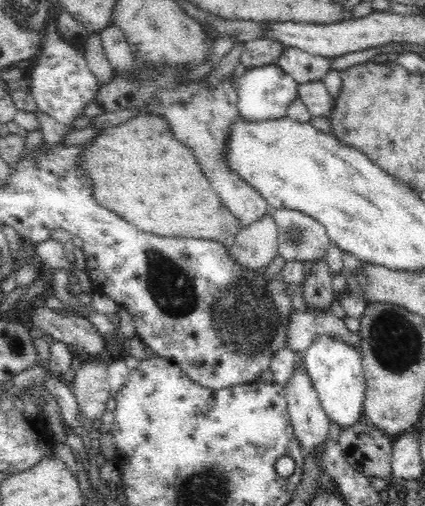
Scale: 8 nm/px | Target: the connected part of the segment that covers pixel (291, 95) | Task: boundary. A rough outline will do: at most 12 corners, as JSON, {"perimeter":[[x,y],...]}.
{"perimeter":[[276,63],[247,69],[239,116],[286,117],[299,84]]}

